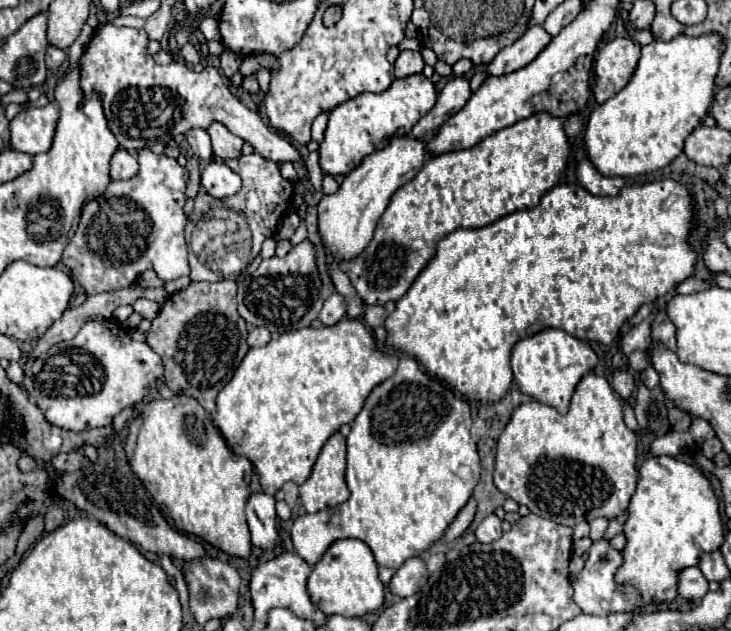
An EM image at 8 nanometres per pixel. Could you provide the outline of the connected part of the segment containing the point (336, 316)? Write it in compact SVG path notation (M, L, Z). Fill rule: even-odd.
M332 293L326 301L324 301L324 307L318 315L318 319L324 323L324 325L336 325L346 313L346 303L344 303L344 297L340 293Z

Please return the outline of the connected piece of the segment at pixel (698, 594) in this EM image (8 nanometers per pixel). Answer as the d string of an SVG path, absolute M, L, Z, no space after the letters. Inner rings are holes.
M686 567L678 573L678 595L684 599L700 601L708 593L708 581L704 579L702 571L694 567Z

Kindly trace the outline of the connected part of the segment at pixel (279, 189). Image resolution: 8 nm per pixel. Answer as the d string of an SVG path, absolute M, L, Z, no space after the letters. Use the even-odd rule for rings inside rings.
M252 153L248 157L240 157L238 159L240 163L240 177L242 177L242 189L234 195L234 197L226 197L224 201L222 199L216 199L212 195L208 195L206 191L200 191L196 195L196 205L194 205L194 211L190 213L190 221L196 223L196 219L200 219L206 211L210 211L212 207L234 207L238 213L246 215L248 219L248 225L250 225L250 231L252 231L252 255L256 257L260 253L260 245L264 239L268 237L274 237L276 233L276 223L282 219L282 215L286 213L288 209L288 203L294 195L294 187L290 181L286 181L282 175L280 175L280 167L278 163L274 161L268 161L264 159L262 155L258 153ZM276 209L278 209L278 219L276 219Z

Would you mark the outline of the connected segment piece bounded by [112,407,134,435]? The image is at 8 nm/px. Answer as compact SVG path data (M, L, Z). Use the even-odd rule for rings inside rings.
M128 407L128 409L124 409L120 415L116 415L116 417L112 419L112 429L114 429L114 435L116 435L116 433L120 433L120 431L124 429L124 425L126 425L126 421L132 417L132 413L134 413L134 407Z

